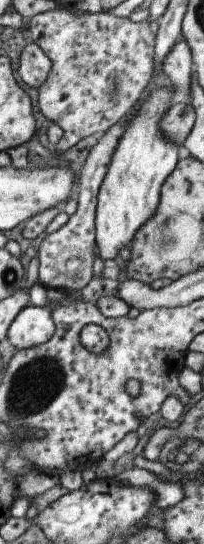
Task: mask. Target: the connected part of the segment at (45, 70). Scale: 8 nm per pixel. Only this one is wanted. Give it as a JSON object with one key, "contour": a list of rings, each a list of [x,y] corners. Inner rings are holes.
{"contour":[[[27,44],[22,49],[17,72],[24,84],[38,90],[50,71],[51,62],[36,44]]]}

